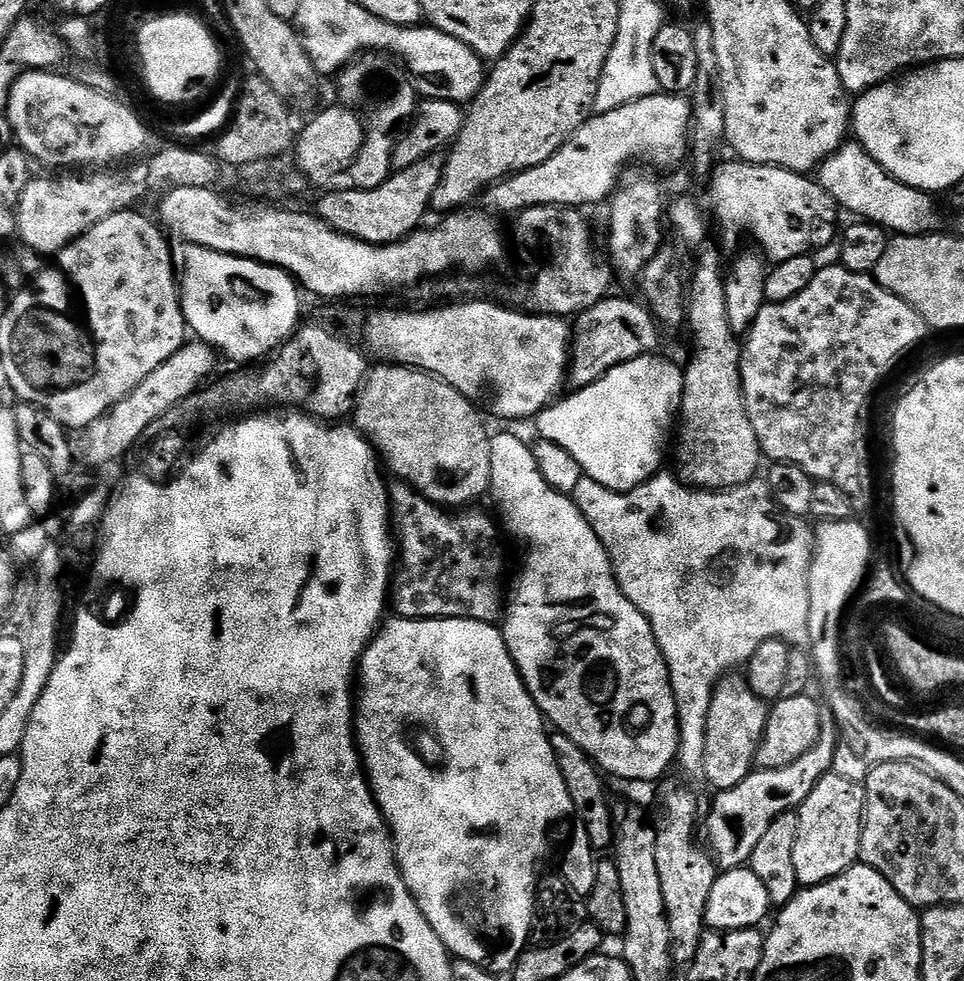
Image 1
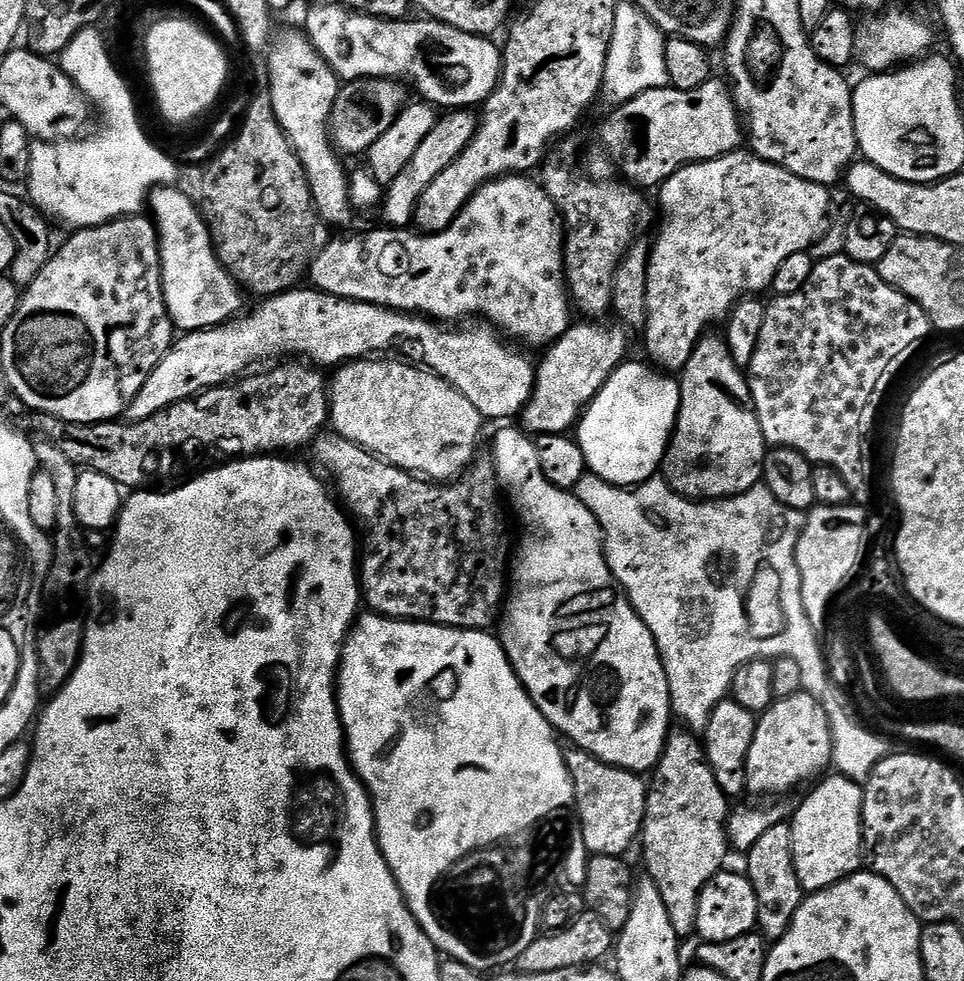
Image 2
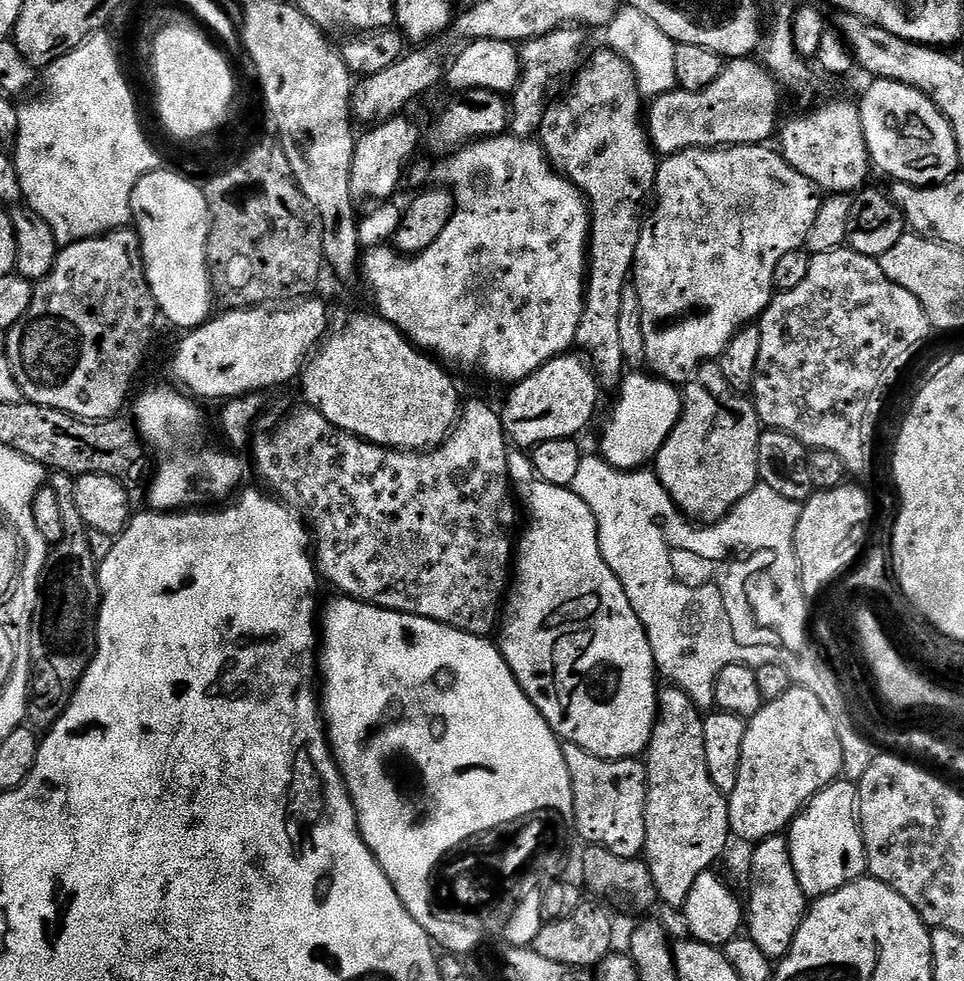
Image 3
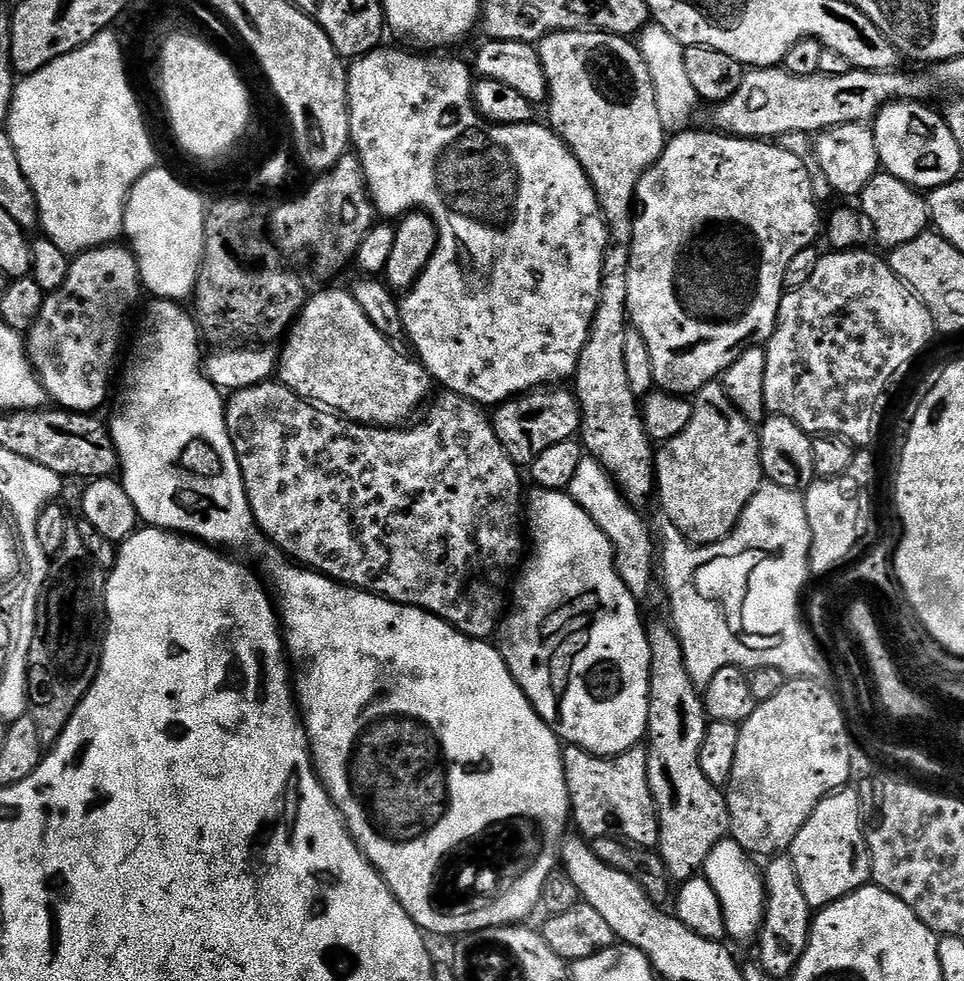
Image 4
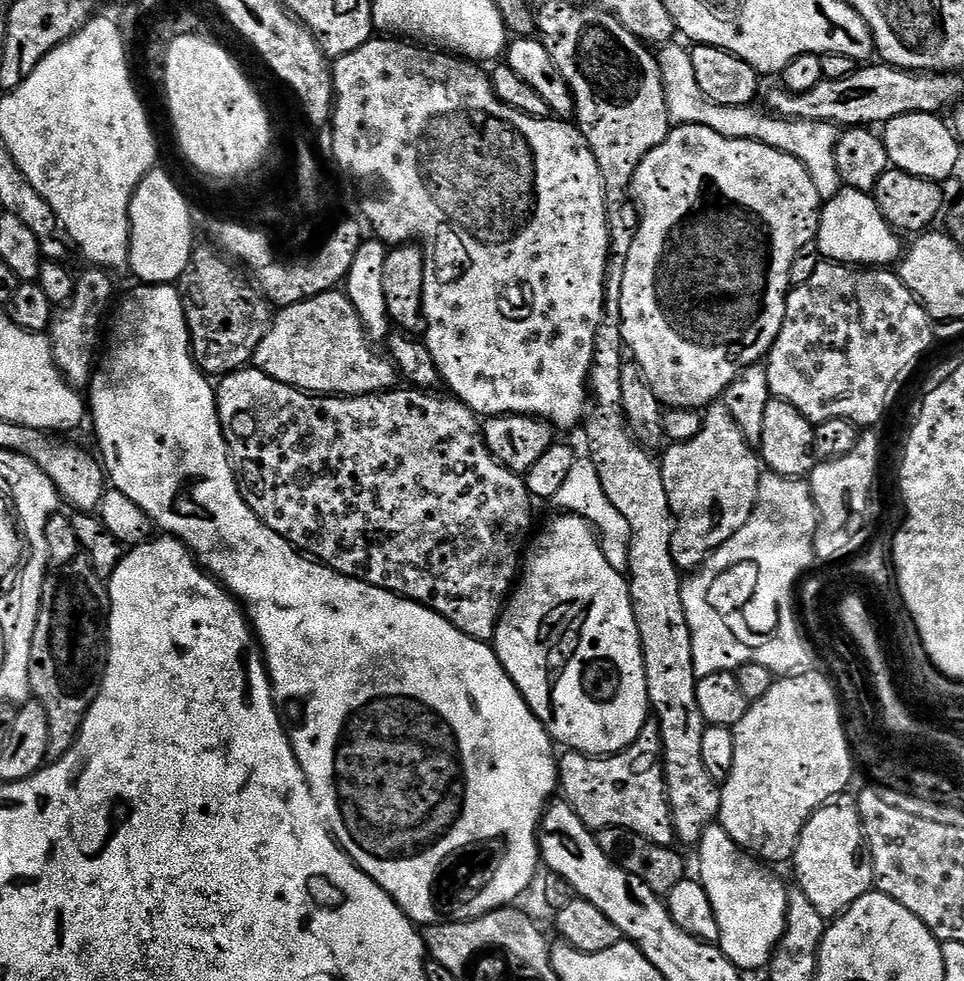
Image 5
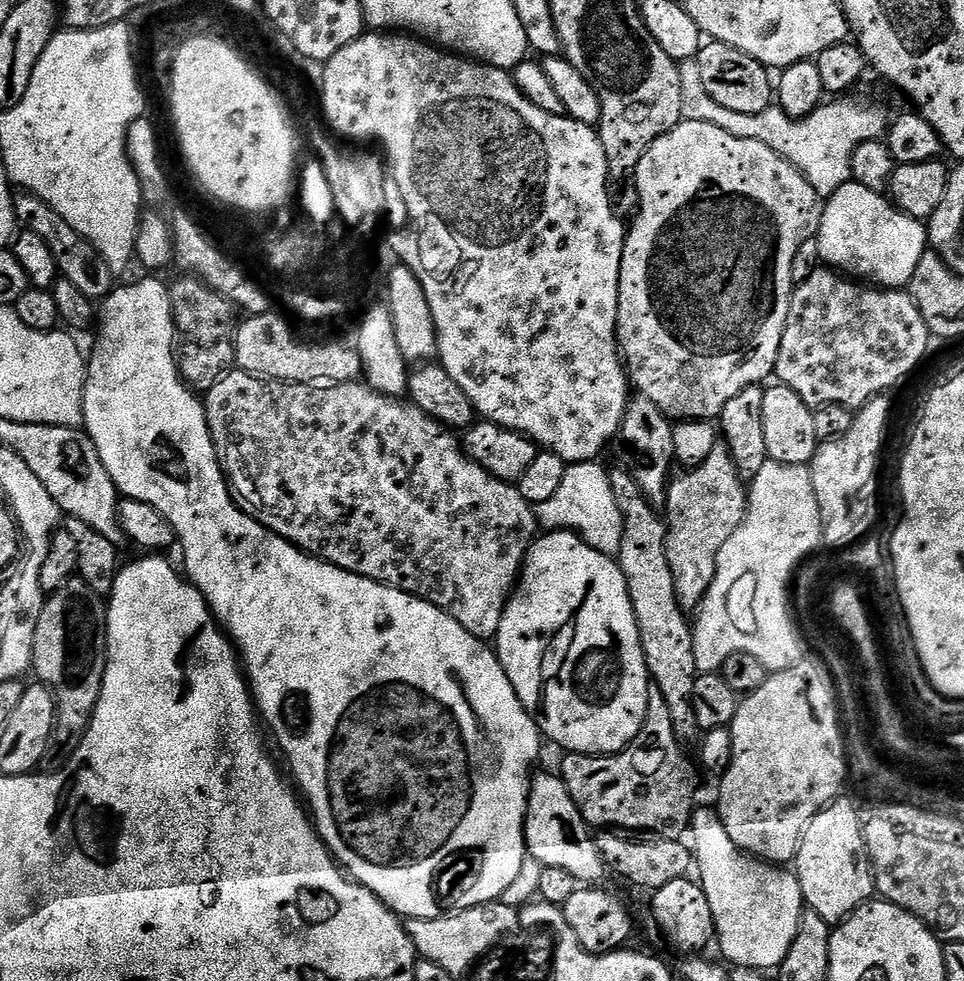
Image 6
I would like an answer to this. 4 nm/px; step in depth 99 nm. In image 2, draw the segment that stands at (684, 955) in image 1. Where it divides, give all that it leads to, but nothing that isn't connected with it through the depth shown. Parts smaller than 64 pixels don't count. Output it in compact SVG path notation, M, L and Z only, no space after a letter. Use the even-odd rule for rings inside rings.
M691 730L679 731L669 731L660 760L651 773L644 830L640 834L639 843L644 844L644 864L648 867L645 868L646 874L652 879L654 886L658 886L658 894L662 894L662 902L670 914L670 922L674 925L677 936L687 938L696 931L698 898L702 890L722 871L725 867L724 859L730 853L727 826L730 800L714 778L714 770L708 764L701 737Z

